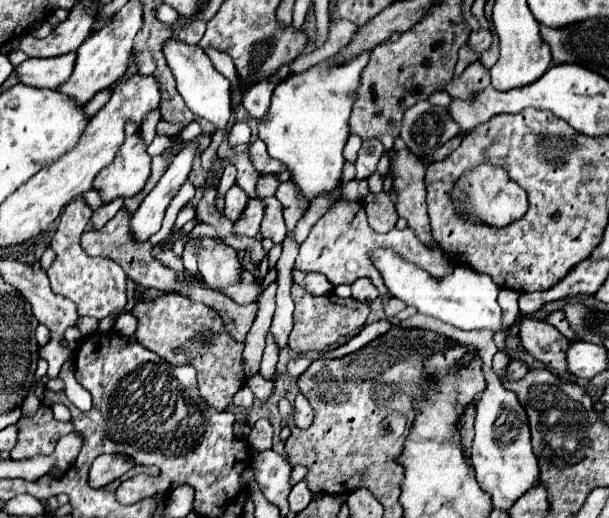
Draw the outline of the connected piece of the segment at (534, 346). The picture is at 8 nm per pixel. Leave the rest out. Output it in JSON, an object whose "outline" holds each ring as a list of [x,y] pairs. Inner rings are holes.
{"outline":[[[519,315],[517,325],[523,349],[537,361],[555,369],[565,379],[569,375],[565,365],[565,349],[569,347],[569,341],[547,321]]]}

